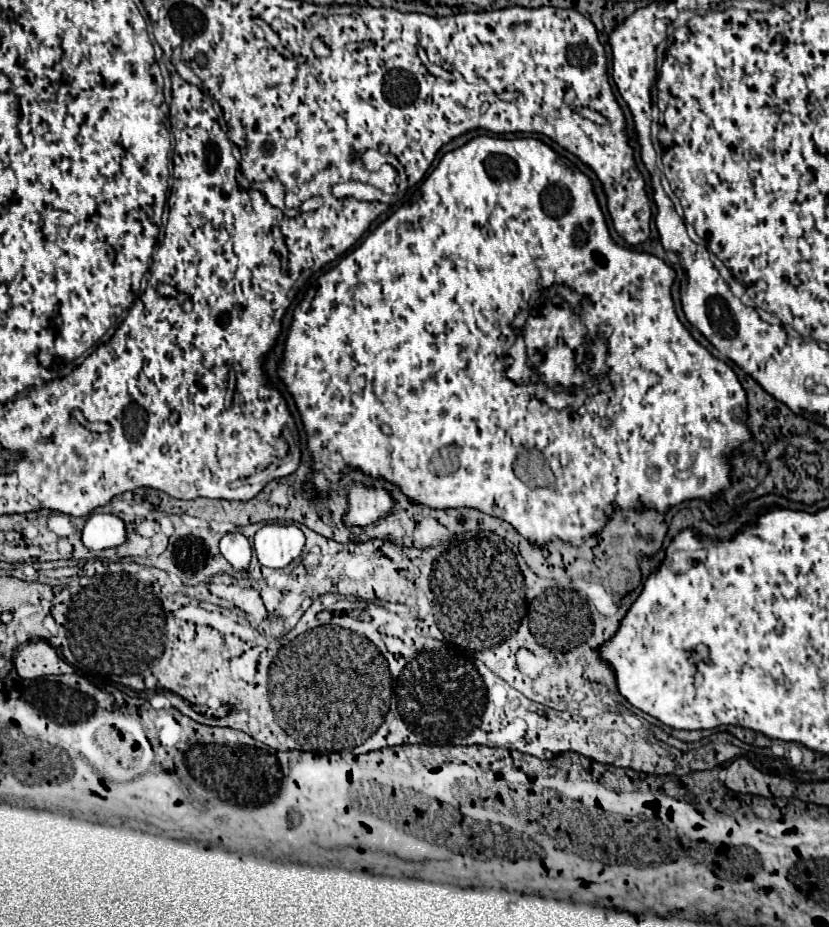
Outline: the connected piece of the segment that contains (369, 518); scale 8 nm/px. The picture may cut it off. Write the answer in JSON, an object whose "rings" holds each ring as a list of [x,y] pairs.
{"rings":[[[350,485],[348,489],[350,509],[344,515],[344,523],[348,527],[366,527],[378,519],[382,519],[392,509],[392,499],[382,489],[368,489],[364,485]]]}

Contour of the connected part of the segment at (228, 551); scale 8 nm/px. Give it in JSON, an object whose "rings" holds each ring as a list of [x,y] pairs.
{"rings":[[[228,533],[220,541],[220,553],[226,558],[226,561],[236,569],[244,571],[250,565],[250,543],[242,533]]]}

